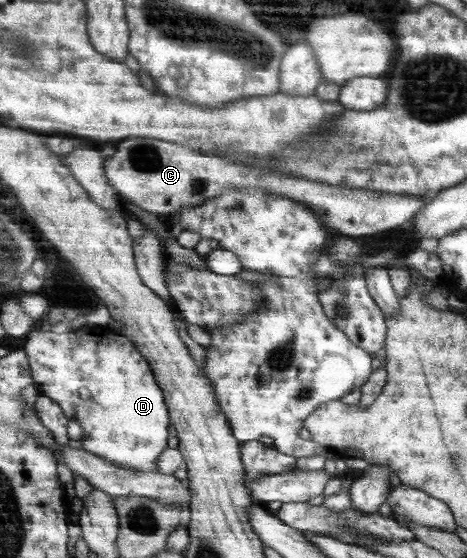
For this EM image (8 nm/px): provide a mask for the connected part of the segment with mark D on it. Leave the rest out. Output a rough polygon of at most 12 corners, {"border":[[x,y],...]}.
{"border":[[33,329],[33,384],[82,448],[158,472],[170,408],[130,338]]}

